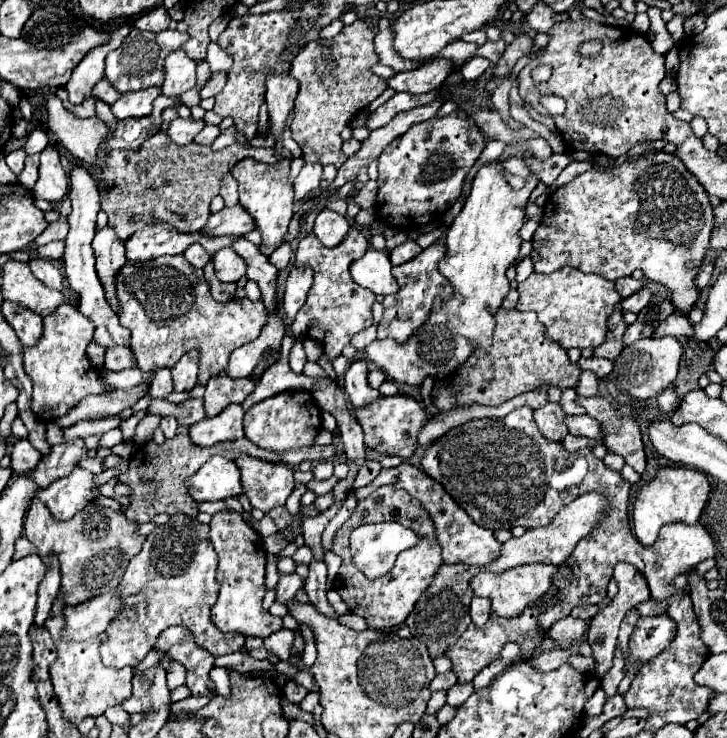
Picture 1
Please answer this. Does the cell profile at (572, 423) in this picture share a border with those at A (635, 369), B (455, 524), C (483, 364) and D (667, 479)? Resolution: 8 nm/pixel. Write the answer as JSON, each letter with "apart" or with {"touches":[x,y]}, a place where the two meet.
{"A":"apart","B":"apart","C":"apart","D":"apart"}

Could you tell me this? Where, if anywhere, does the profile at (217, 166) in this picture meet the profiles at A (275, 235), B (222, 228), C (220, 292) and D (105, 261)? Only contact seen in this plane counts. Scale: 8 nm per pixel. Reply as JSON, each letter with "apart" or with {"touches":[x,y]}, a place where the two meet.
{"A":{"touches":[256,159]},"B":{"touches":[205,223]},"C":"apart","D":{"touches":[115,235]}}

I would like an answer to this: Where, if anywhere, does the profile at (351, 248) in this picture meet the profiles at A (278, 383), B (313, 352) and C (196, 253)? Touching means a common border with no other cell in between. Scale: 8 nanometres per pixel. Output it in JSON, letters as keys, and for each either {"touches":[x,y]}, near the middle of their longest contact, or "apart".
{"A":{"touches":[291,333]},"B":{"touches":[315,341]},"C":"apart"}

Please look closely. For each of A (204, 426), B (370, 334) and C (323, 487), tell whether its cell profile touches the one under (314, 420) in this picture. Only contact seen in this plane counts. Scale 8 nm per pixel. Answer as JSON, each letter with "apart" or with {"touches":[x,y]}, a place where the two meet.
{"A":{"touches":[242,426]},"B":"apart","C":"apart"}

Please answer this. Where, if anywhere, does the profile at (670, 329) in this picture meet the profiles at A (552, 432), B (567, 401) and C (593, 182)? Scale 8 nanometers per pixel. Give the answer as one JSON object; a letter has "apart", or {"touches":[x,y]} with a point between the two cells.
{"A":"apart","B":"apart","C":{"touches":[680,314]}}

